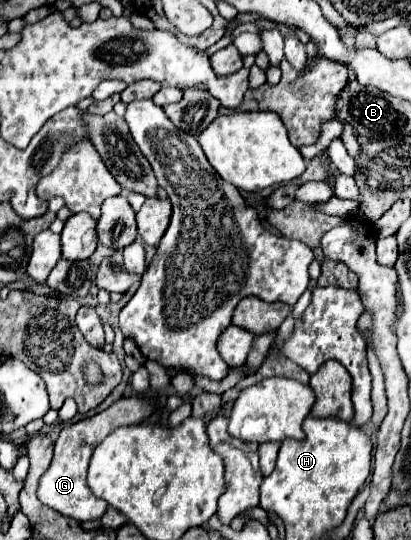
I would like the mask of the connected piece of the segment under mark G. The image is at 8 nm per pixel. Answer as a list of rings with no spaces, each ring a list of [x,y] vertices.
[[[122,397],[116,403],[112,403],[108,409],[104,409],[102,413],[98,413],[98,417],[94,415],[94,417],[82,419],[76,425],[64,427],[62,433],[60,433],[60,437],[58,437],[58,441],[56,441],[56,447],[54,447],[52,465],[48,467],[48,471],[40,479],[38,499],[46,507],[58,511],[64,517],[72,517],[72,519],[78,519],[78,521],[100,519],[104,515],[104,511],[106,511],[108,505],[106,505],[104,499],[98,499],[90,491],[90,487],[86,483],[86,471],[88,471],[90,455],[92,455],[94,447],[98,443],[102,443],[102,439],[106,435],[110,435],[116,427],[140,423],[142,419],[150,417],[152,413],[154,413],[154,409],[146,401],[142,401],[140,397]]]

